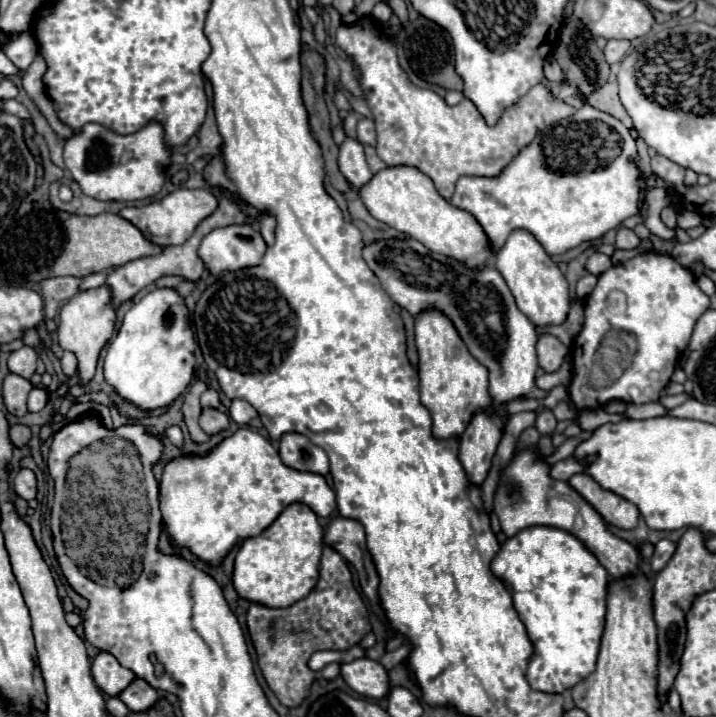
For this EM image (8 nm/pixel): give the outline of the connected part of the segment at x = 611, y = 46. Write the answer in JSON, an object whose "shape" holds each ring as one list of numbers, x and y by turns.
{"shape":[[610,39,604,47,604,55,606,55,606,61,612,65,612,63,620,63,624,59,624,55,628,53,630,49,630,41,622,41,622,39]]}

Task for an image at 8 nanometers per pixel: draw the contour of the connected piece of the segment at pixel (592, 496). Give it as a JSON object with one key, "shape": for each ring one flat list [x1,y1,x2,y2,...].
{"shape":[[578,473,570,477,570,487,574,487,600,515,606,523,616,525,620,529,634,529,638,525,640,511,634,503,624,497,602,489,592,477,586,473]]}

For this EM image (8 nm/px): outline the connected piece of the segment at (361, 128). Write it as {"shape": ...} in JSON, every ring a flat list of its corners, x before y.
{"shape":[[360,119,358,121,358,141,362,145,376,145,376,125,372,119]]}

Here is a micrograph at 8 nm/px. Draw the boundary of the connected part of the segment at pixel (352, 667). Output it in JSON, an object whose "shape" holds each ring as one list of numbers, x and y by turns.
{"shape":[[368,657,342,663,340,675,352,691,370,699,382,699,390,687,386,669,378,661,372,661]]}

